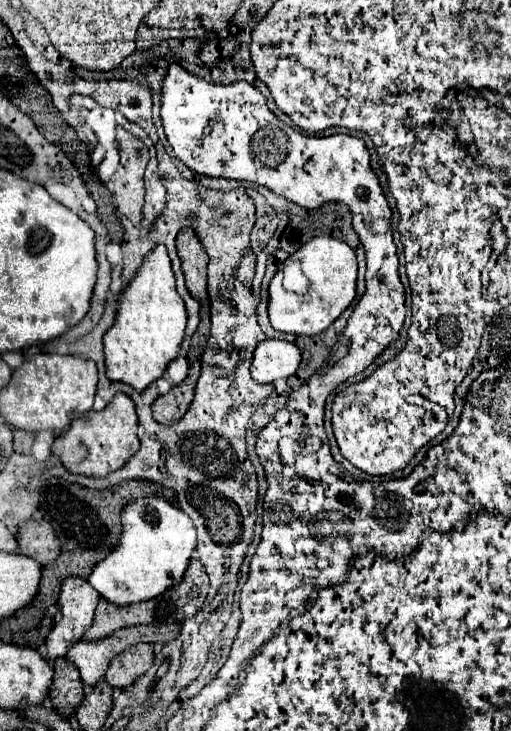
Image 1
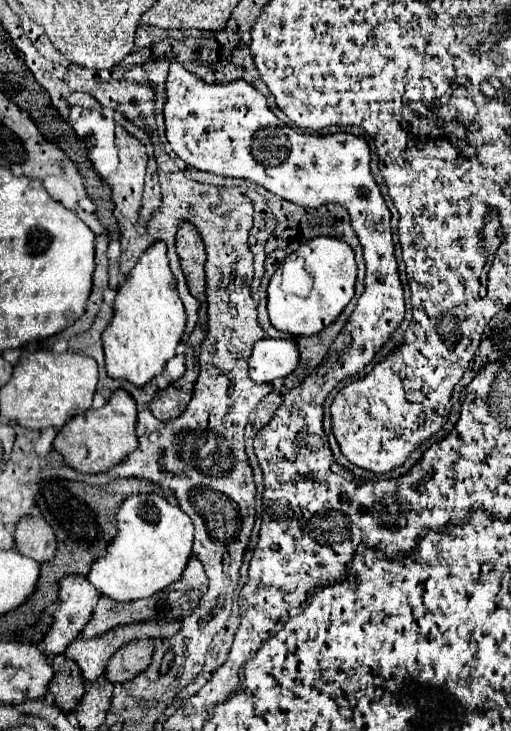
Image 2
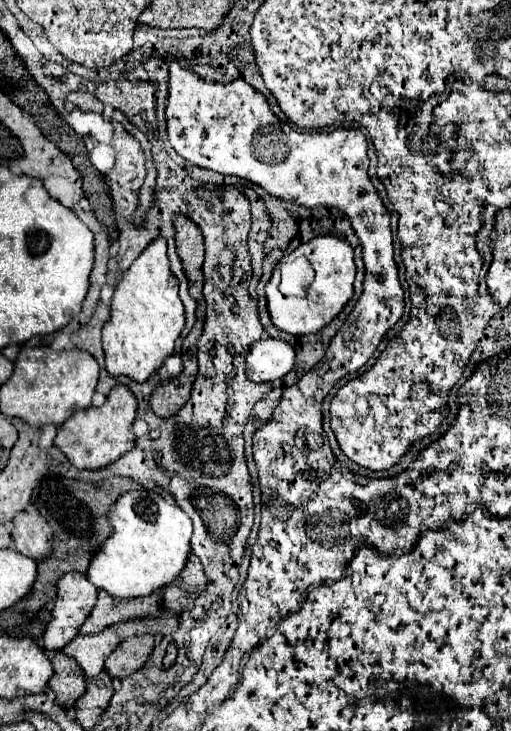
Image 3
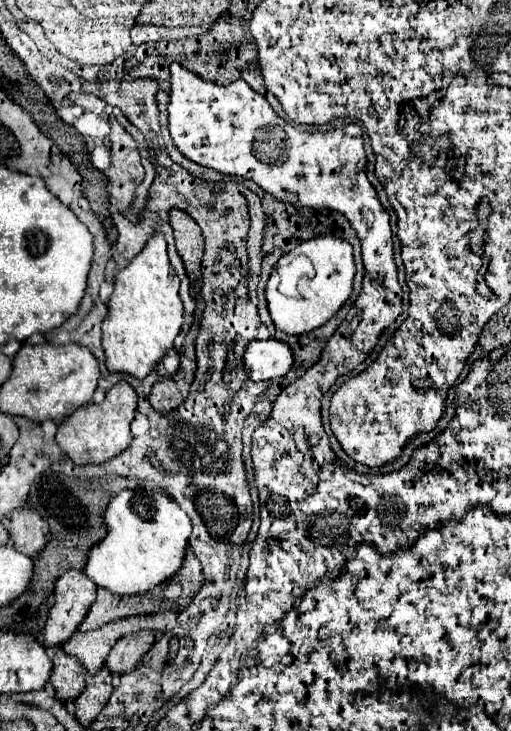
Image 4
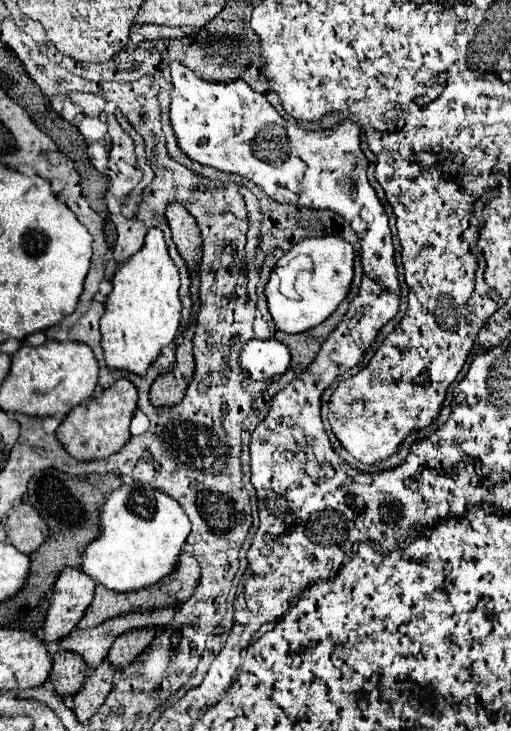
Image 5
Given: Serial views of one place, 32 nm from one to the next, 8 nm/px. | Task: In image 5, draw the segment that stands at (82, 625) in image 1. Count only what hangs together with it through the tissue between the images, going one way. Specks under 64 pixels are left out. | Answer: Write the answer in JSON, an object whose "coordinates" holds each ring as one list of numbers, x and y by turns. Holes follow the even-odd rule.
{"coordinates":[[64,568,52,588,52,604,42,626,44,642,56,642,76,628,94,598,96,582,78,568]]}

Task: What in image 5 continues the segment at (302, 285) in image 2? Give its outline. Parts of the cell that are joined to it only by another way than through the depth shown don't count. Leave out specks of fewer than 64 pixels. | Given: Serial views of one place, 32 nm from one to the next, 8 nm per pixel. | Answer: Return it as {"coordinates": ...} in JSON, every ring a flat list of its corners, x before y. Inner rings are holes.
{"coordinates":[[340,236,306,238,286,252,266,284,268,310,278,330,298,334,324,322,346,298,354,276,354,248]]}

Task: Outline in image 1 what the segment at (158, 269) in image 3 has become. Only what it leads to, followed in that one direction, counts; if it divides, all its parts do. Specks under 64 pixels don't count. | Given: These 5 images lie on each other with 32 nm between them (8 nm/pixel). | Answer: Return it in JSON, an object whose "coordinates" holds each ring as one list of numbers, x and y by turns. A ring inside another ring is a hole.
{"coordinates":[[158,244,136,270,136,276,118,294,116,320,104,334,106,376,120,380,142,392,158,380,168,362,178,356,178,346,184,338,186,308,176,292,176,278,170,268,170,258,164,244]]}

